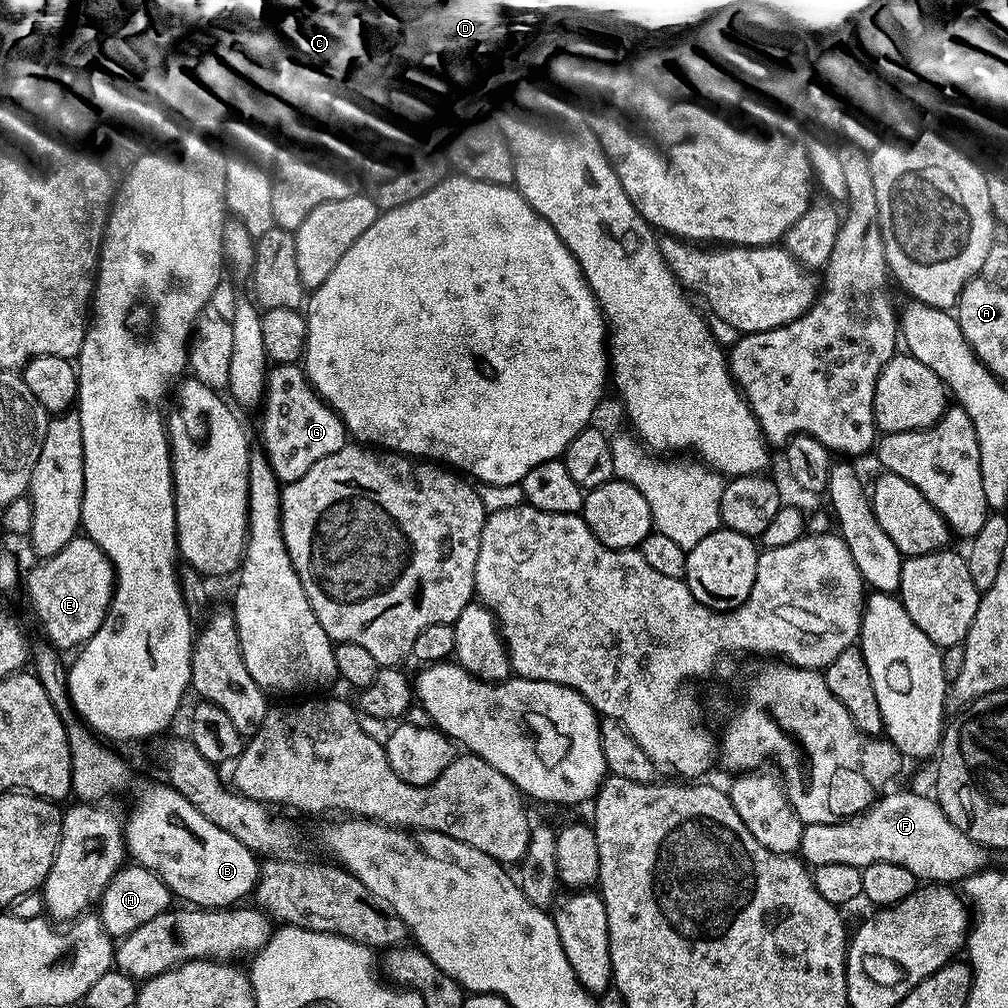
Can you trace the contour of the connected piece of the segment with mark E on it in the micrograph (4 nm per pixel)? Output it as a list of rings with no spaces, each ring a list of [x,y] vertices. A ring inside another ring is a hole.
[[[80,534],[69,544],[62,546],[58,554],[41,559],[39,563],[40,565],[26,576],[28,600],[32,603],[32,612],[36,615],[37,622],[44,627],[45,634],[49,636],[45,637],[57,649],[72,647],[75,649],[82,646],[96,633],[98,626],[102,626],[108,607],[112,604],[112,593],[116,591],[116,572],[112,569],[110,558],[106,558],[106,554],[93,540]]]

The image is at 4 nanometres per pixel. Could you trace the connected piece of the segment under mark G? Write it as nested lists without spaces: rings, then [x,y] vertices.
[[[299,363],[277,364],[269,371],[263,408],[264,413],[260,416],[262,451],[281,485],[298,482],[314,462],[338,454],[338,450],[349,443],[350,433],[342,418],[316,393]]]

